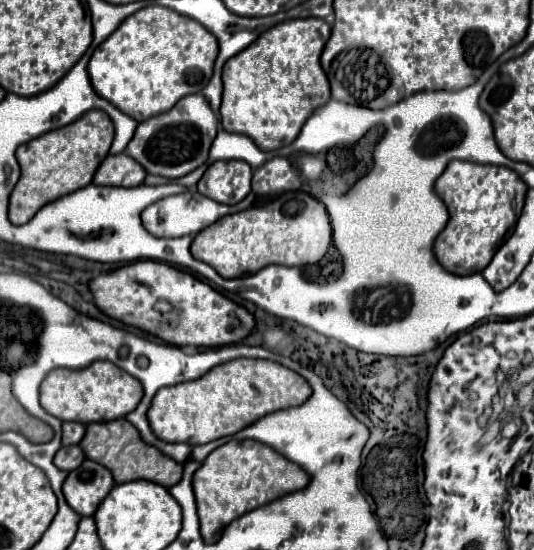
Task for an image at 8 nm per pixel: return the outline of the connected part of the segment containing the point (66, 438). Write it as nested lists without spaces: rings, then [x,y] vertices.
[[[63,422],[61,426],[61,444],[71,446],[77,444],[85,434],[85,426],[79,422]]]

